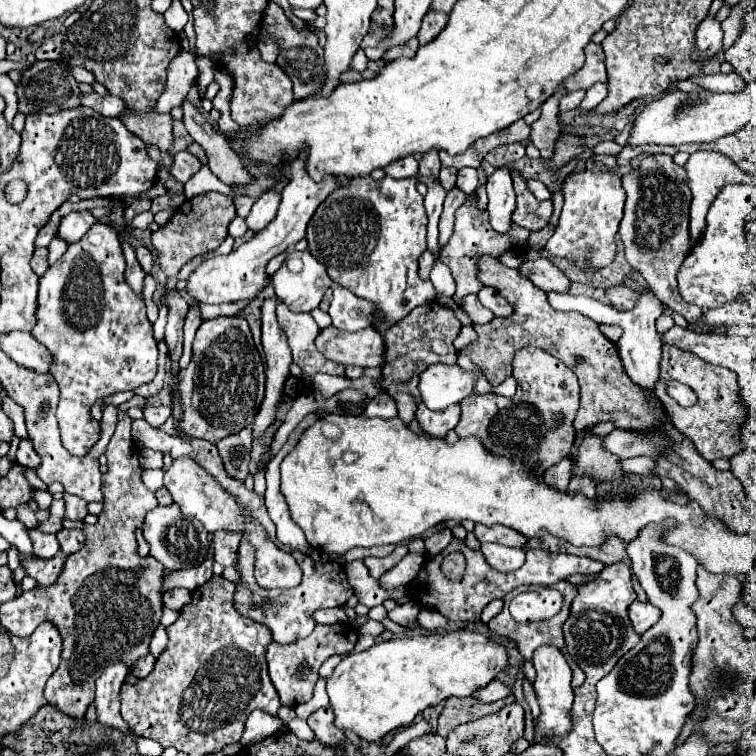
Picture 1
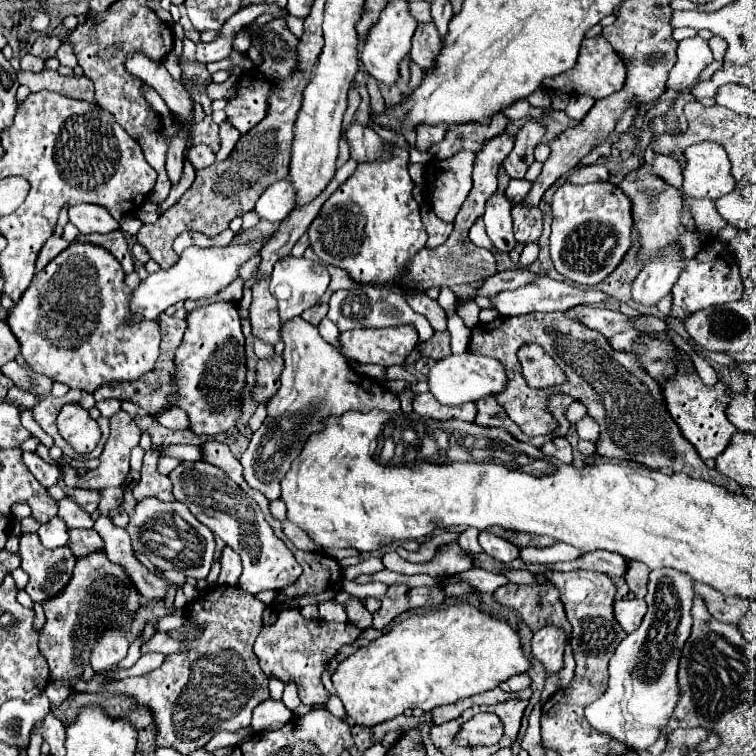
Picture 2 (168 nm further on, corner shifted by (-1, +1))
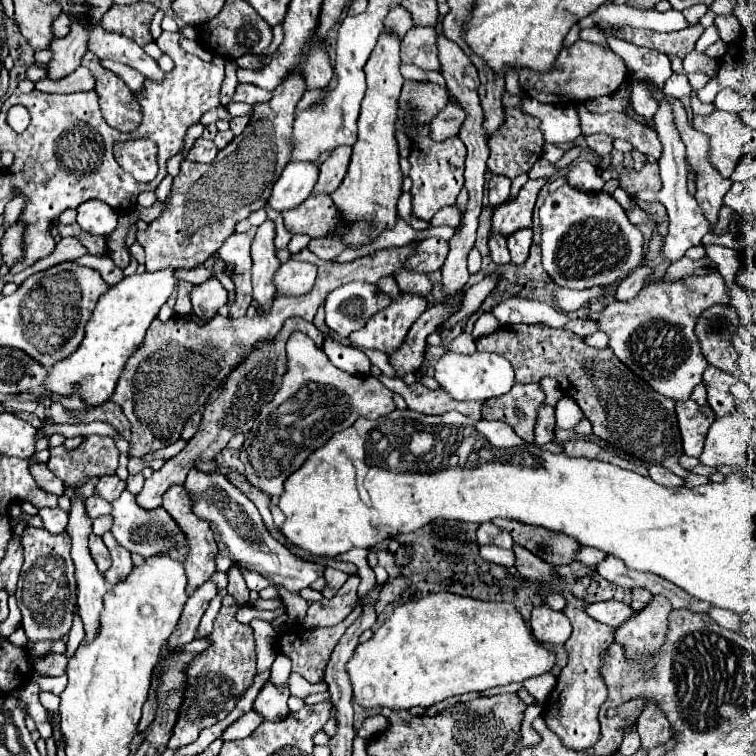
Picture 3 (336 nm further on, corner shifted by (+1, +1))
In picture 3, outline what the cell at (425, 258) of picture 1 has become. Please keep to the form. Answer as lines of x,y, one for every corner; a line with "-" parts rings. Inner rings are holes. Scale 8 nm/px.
452,204
452,206
444,206
440,208
434,218
430,220
432,226
442,226
442,224
460,224
460,208
458,204

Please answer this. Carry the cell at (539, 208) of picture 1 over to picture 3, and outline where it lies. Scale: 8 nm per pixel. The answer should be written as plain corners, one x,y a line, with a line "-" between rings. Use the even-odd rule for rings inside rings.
518,230
518,234
512,234
508,238
508,250
512,256
512,264
524,264
528,258
528,250
532,246
532,230

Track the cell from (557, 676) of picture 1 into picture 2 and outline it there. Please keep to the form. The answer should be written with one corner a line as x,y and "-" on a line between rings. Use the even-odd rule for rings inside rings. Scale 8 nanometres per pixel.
546,626
534,634
532,656
544,666
548,676
552,676
564,668
564,660
562,660
564,646
566,646
566,636
560,628

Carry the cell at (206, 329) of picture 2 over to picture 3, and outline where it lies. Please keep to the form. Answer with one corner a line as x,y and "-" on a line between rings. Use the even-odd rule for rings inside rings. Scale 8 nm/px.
210,278
192,288
190,300
192,300
194,314
198,314
200,318
206,318
208,322
212,316
216,316
216,310
220,306
228,304
228,292
216,278

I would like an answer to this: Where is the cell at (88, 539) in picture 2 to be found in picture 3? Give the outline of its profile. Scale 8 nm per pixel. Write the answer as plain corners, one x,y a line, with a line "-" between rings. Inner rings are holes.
94,534
90,536
90,554
92,554
94,562
98,564
100,574
104,574
110,568
110,554
108,554
108,548
104,546
100,536
94,536

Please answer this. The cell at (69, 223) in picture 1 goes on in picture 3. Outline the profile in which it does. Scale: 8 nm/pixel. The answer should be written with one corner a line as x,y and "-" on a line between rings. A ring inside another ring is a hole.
88,200
78,206
78,224
82,230
96,234
96,236
106,236
110,230
116,228
118,224
118,214
110,210
106,202
100,200

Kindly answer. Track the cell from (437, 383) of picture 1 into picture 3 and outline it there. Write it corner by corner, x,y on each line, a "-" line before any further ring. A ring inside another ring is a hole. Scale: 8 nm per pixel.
446,352
436,364
434,378
452,398
458,400
490,400
508,394
510,388
514,386
514,370
510,362
498,354
486,354
486,352
476,352
470,356

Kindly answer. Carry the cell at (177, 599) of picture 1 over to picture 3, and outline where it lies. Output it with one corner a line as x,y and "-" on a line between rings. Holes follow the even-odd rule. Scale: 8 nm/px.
106,532
102,538
104,538
104,544
108,546
110,556
112,556
112,566
106,570
104,578
110,586
114,586
120,582
120,578
126,578
126,574
132,570
132,558
126,548
118,546
116,538
110,532

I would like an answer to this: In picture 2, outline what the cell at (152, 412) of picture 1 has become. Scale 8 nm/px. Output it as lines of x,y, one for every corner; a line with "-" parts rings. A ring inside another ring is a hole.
166,408
162,414
158,414
156,418
162,426
166,428
188,428
188,416
184,416
184,410
180,408

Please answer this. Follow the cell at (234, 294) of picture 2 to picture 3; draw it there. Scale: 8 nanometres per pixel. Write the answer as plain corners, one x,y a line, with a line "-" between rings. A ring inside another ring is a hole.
180,282
178,284
176,306
174,306
174,312
176,314
189,315
191,313
190,290
192,290
192,284
190,282

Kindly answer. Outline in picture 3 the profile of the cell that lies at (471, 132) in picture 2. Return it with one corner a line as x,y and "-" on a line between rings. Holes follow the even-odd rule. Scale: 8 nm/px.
448,102
436,116
434,120
430,122
430,128
432,128
432,138
434,140
442,140
446,136
456,136
460,126
464,122
464,112
460,110
458,104
452,104

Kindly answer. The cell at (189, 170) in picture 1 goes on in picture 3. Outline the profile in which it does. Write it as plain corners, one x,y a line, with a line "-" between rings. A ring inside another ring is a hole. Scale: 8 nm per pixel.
198,138
188,152
188,160
192,160
192,162
212,162
216,158
216,152
218,152
218,148
212,140

